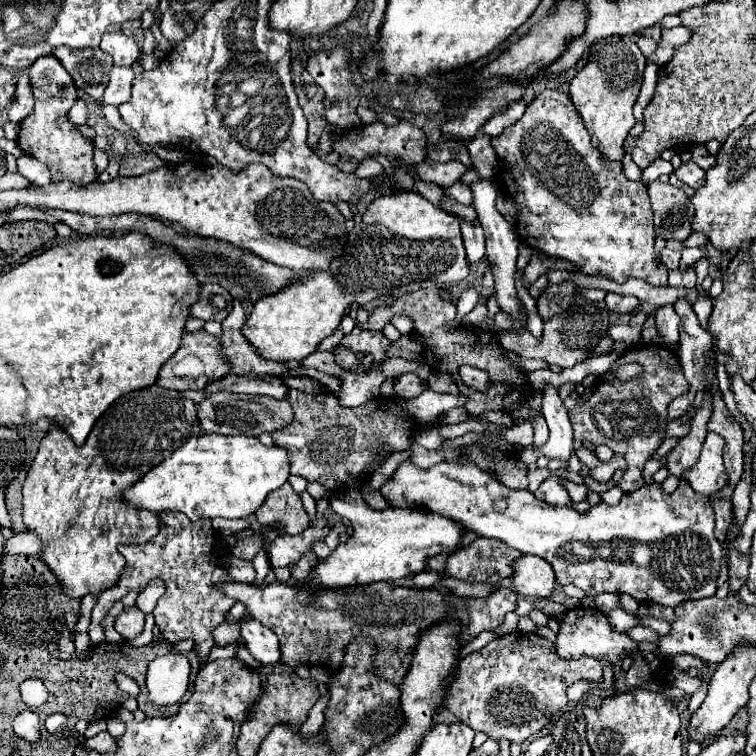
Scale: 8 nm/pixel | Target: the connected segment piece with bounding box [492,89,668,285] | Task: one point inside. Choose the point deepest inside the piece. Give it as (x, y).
(574, 204)

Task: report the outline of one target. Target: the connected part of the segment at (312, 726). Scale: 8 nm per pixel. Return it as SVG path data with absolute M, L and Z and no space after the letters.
M330 693L321 696L314 706L309 711L308 718L305 723L300 726L300 733L302 735L314 735L318 733L324 724L324 710L327 707L330 699Z

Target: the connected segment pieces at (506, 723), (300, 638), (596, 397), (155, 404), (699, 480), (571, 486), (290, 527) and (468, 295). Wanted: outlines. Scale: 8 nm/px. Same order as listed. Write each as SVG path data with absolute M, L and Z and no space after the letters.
M514 631L496 637L460 661L458 677L448 689L444 707L474 731L484 731L496 741L506 737L512 743L522 743L550 723L550 719L544 719L546 711L554 715L566 707L566 689L582 679L602 681L600 659L580 657L564 661L556 655L554 643L536 633Z
M380 581L380 583L370 583L370 585L346 587L346 589L338 589L338 591L322 591L316 597L316 603L312 607L302 607L300 603L296 603L296 599L294 599L296 587L282 585L282 583L272 583L266 587L254 587L248 583L220 583L218 589L224 591L224 595L244 603L248 609L248 615L252 615L254 619L258 619L262 625L266 625L268 629L272 629L278 635L282 661L286 665L296 667L296 663L304 663L304 665L322 663L324 667L338 671L342 665L344 647L358 635L370 635L378 645L374 667L378 669L380 677L390 679L394 685L400 685L400 681L410 665L412 649L418 645L416 635L420 635L420 631L428 629L432 623L438 623L440 619L444 619L448 615L456 615L464 627L460 639L462 639L462 643L470 643L482 631L496 631L504 623L504 615L508 611L516 609L516 593L510 589L504 589L504 587L498 587L496 593L492 593L490 597L484 597L484 599L454 599L450 593L444 593L438 589L416 589L416 587Z
M646 343L644 347L636 349L636 351L630 351L628 355L624 357L630 357L630 363L638 363L642 365L642 375L636 377L636 379L630 379L630 381L618 381L618 379L598 379L596 385L594 385L594 391L592 391L592 399L588 403L584 403L582 407L574 407L570 409L570 423L574 427L574 437L576 439L588 439L592 441L594 445L608 445L612 451L620 453L622 457L626 457L626 463L628 463L628 469L626 469L626 475L622 477L617 486L622 487L624 492L633 492L636 489L640 489L644 485L644 479L642 479L642 469L644 469L644 463L650 459L650 455L658 449L658 445L662 443L664 439L664 433L666 433L666 415L668 415L668 403L684 393L688 393L688 381L684 379L684 373L682 373L682 367L678 363L678 355L674 351L670 351L668 347L664 345L658 345L658 343Z
M150 385L132 393L126 393L108 407L104 419L88 435L82 447L74 445L68 433L52 421L52 431L40 441L40 449L32 461L28 477L24 481L24 523L30 531L38 533L44 543L42 561L56 573L64 585L68 597L82 599L88 593L104 591L116 585L124 567L124 557L118 553L118 543L144 543L160 531L160 515L148 509L136 509L122 497L124 489L138 483L152 467L162 463L176 447L182 447L190 437L200 435L200 423L196 417L196 405L192 399L184 399L178 391L170 391L158 385Z
M710 433L704 441L698 463L684 473L684 479L688 479L692 489L698 491L700 495L710 497L712 493L720 491L726 485L728 477L724 475L722 451L724 451L724 437Z
M566 483L566 489L568 489L568 493L570 493L570 499L574 501L574 503L578 503L578 501L584 501L586 497L588 497L588 485L576 485L576 483Z
M284 483L276 491L268 495L264 505L256 511L256 519L260 525L280 525L288 535L296 535L308 529L308 513L302 507L302 499L294 493L290 483Z
M467 289L463 291L458 297L456 316L454 321L448 324L448 329L460 325L462 318L474 309L480 302L480 299L480 295L475 289Z

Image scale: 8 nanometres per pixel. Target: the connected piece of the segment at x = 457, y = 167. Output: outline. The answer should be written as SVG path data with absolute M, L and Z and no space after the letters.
M424 159L422 163L418 163L414 167L416 175L422 179L422 181L428 181L428 183L436 183L440 187L450 187L454 185L468 169L460 163L460 161L450 161L450 163L434 163L430 159Z

